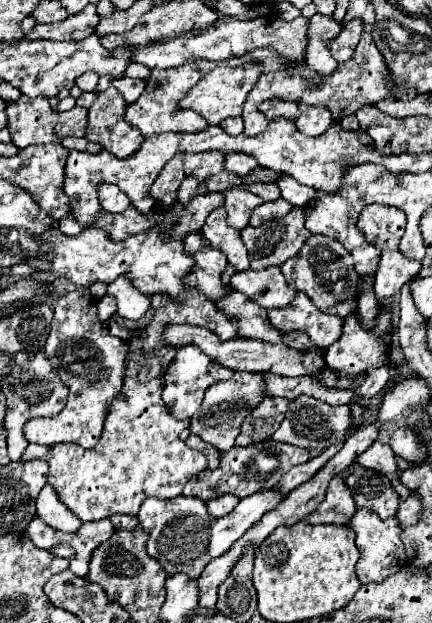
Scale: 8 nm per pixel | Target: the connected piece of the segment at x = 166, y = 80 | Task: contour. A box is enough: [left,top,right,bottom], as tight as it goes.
[124,60,210,138]

